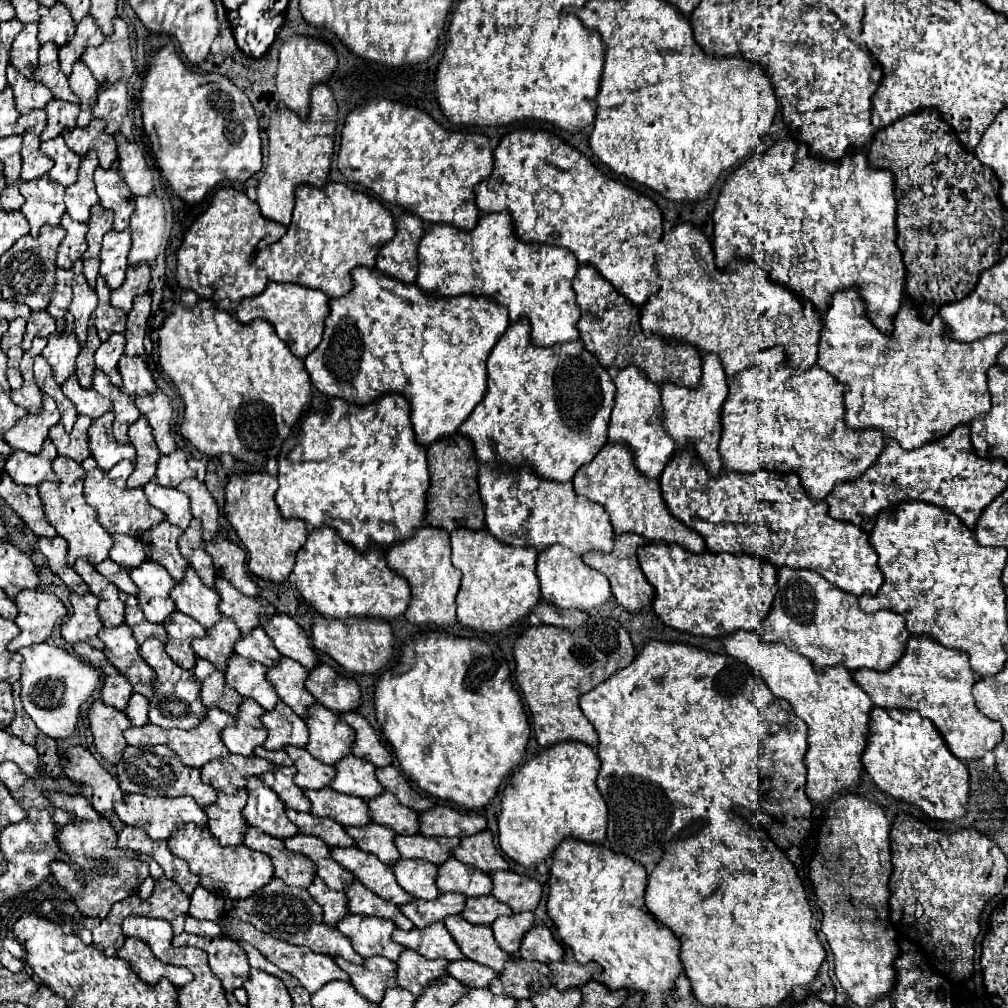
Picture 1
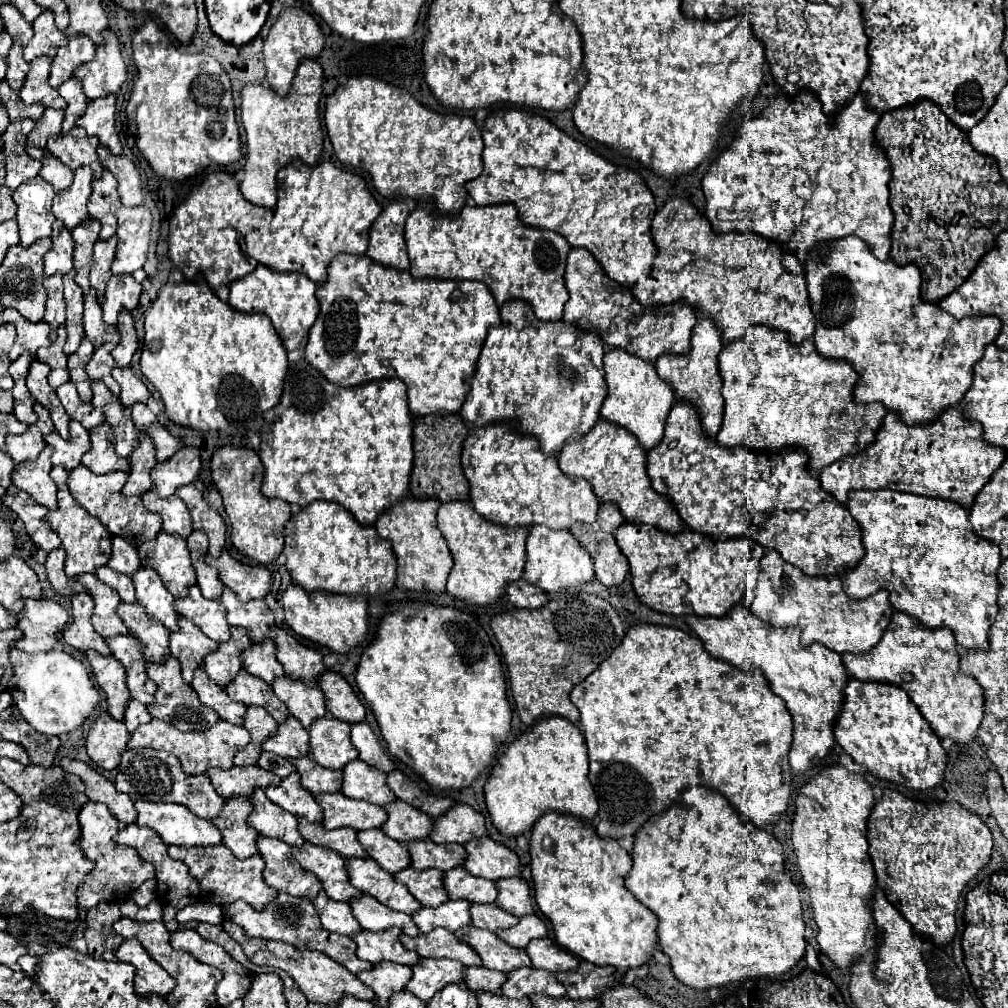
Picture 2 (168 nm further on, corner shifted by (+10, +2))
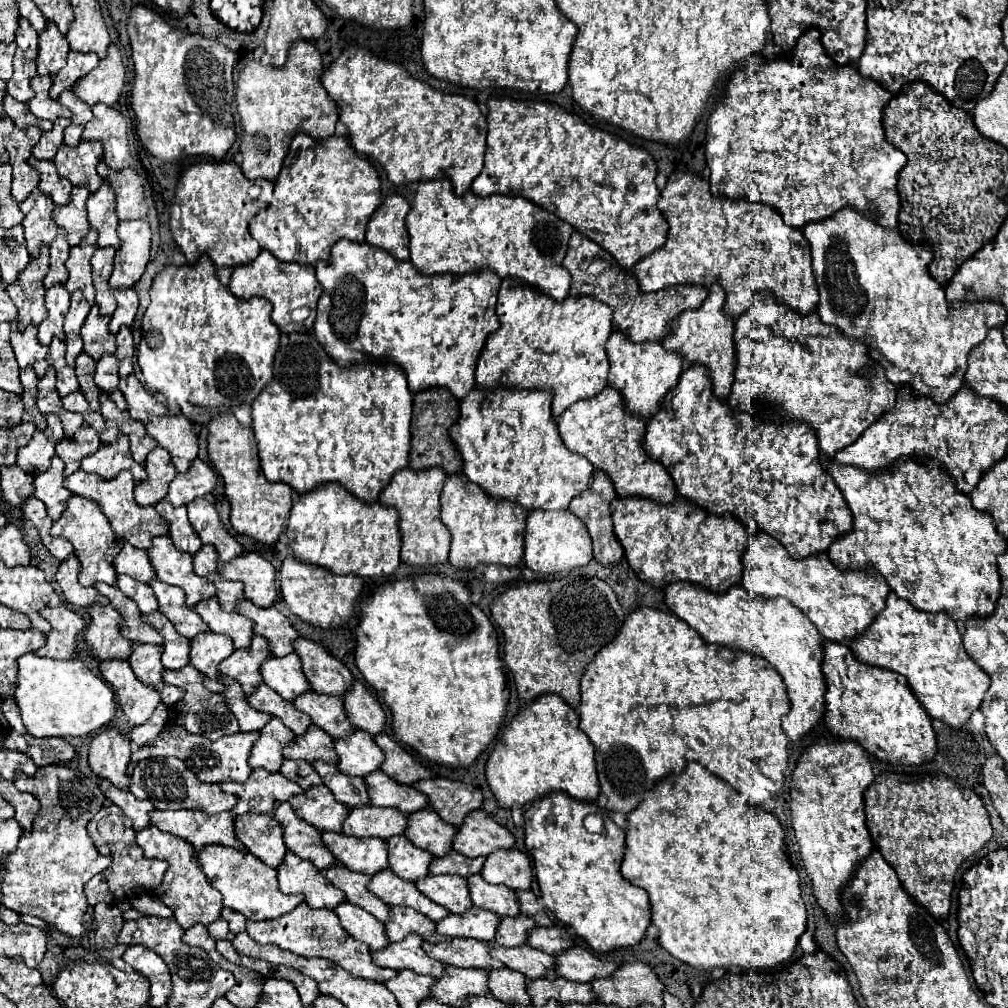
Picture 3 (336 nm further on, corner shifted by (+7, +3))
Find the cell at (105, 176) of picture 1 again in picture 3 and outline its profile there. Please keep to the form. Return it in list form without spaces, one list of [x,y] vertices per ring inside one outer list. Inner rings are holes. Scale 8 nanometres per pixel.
[[[105,180],[97,192],[93,192],[87,200],[87,212],[89,212],[89,224],[99,232],[97,244],[103,246],[115,246],[119,248],[119,238],[117,238],[117,212],[115,212],[115,192]]]

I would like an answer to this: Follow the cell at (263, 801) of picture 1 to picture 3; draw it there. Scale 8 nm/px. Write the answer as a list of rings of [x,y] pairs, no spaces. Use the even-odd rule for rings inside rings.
[[[277,802],[273,810],[273,818],[281,824],[285,844],[293,854],[313,862],[319,870],[329,868],[333,866],[333,862],[337,862],[331,856],[331,852],[327,852],[327,848],[321,844],[321,832],[311,824],[307,824],[305,820],[301,820],[293,812],[289,802]]]

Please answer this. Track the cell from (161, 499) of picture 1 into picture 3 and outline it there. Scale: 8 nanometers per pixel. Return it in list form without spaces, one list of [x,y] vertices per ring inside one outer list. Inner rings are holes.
[[[161,500],[155,504],[155,510],[169,522],[169,536],[171,536],[173,544],[179,550],[195,554],[201,546],[201,540],[187,520],[187,508],[185,506],[175,508],[169,500]]]

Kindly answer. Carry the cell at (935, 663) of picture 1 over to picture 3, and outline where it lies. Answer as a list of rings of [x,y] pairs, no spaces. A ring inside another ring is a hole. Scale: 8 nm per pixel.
[[[893,592],[887,608],[873,620],[869,632],[861,640],[853,640],[849,648],[863,664],[903,674],[927,714],[951,728],[961,728],[979,710],[989,688],[989,676],[967,656],[957,624],[945,612],[925,614],[915,610]]]

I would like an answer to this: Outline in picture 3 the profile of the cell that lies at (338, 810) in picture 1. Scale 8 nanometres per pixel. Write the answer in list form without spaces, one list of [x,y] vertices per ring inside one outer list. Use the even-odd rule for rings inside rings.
[[[353,806],[343,822],[343,834],[349,836],[375,836],[389,838],[395,834],[403,834],[407,826],[405,814],[395,808],[377,808],[377,806]]]

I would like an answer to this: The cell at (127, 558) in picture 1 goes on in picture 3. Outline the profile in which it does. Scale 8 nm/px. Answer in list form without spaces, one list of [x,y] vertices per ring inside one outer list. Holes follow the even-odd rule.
[[[125,544],[121,548],[121,552],[117,554],[117,558],[113,560],[113,566],[117,570],[117,574],[125,574],[131,576],[139,582],[149,582],[153,580],[153,568],[149,564],[149,556],[145,550],[137,550],[131,544]]]

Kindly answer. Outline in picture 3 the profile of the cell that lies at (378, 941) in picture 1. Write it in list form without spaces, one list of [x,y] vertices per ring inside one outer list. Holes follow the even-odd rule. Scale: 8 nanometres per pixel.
[[[407,934],[401,942],[389,942],[379,952],[371,952],[371,958],[377,966],[383,968],[411,968],[417,974],[429,974],[433,978],[439,978],[443,972],[443,964],[439,960],[429,958],[421,948],[423,938],[417,934]]]

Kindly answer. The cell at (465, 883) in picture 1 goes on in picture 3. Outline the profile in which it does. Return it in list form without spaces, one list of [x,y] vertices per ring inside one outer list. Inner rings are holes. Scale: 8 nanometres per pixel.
[[[479,874],[469,876],[467,886],[469,886],[469,894],[471,894],[471,900],[475,906],[487,908],[499,916],[517,916],[519,914],[517,898],[511,888],[489,884]]]

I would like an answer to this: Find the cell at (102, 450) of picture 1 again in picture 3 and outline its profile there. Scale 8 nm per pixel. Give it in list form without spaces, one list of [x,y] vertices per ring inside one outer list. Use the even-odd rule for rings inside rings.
[[[119,434],[117,442],[113,444],[103,444],[95,454],[85,456],[81,460],[81,468],[85,472],[95,472],[101,478],[113,478],[121,470],[129,470],[135,478],[135,482],[141,482],[147,478],[147,472],[143,464],[137,464],[131,458],[129,452],[129,438],[125,434]]]

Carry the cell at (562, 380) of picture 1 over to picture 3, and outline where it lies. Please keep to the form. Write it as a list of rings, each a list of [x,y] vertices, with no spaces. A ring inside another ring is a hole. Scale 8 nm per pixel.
[[[505,278],[499,288],[497,316],[501,328],[493,332],[477,362],[477,388],[513,388],[513,390],[547,390],[553,394],[553,418],[559,418],[571,404],[597,396],[607,386],[609,362],[605,354],[605,342],[613,332],[611,326],[611,308],[597,300],[581,296],[581,300],[567,298],[555,302],[553,298],[537,292],[527,284],[519,284],[517,278]]]

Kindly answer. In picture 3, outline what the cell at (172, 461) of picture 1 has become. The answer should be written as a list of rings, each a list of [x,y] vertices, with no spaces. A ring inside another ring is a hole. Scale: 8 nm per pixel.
[[[195,458],[189,466],[187,472],[179,472],[173,482],[169,484],[169,492],[167,492],[167,500],[173,506],[185,506],[189,500],[199,498],[209,494],[215,488],[217,476],[215,472],[199,458]]]

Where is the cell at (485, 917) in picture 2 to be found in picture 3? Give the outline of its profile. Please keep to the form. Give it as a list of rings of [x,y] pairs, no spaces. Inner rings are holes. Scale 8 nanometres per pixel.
[[[501,916],[499,926],[497,926],[497,936],[495,936],[495,944],[499,946],[521,946],[527,942],[525,932],[531,930],[535,926],[535,922],[529,916]]]

